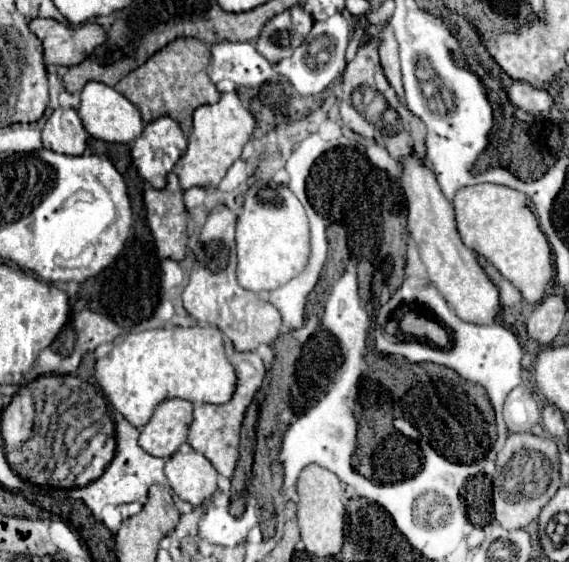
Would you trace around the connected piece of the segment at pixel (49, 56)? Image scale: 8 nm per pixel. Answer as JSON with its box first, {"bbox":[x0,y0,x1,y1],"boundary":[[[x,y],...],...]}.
{"bbox":[29,19,107,65],"boundary":[[[31,19],[29,29],[43,43],[45,65],[79,65],[107,37],[105,29],[97,23],[69,27],[55,19]]]}

